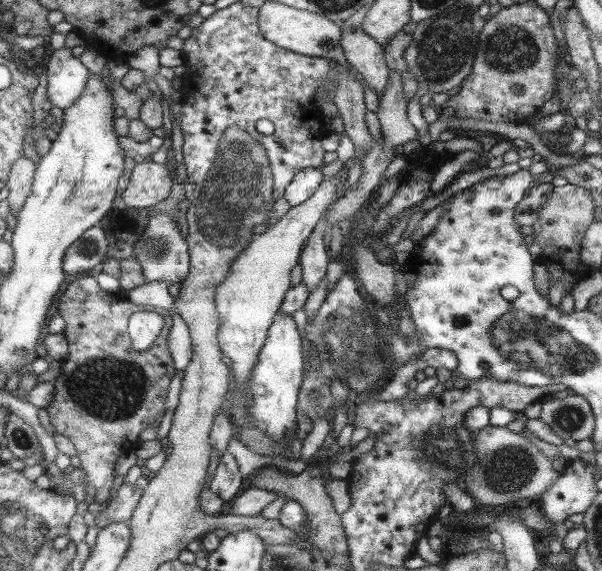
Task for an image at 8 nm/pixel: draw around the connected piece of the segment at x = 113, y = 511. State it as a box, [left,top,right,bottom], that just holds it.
[94,483,142,530]

